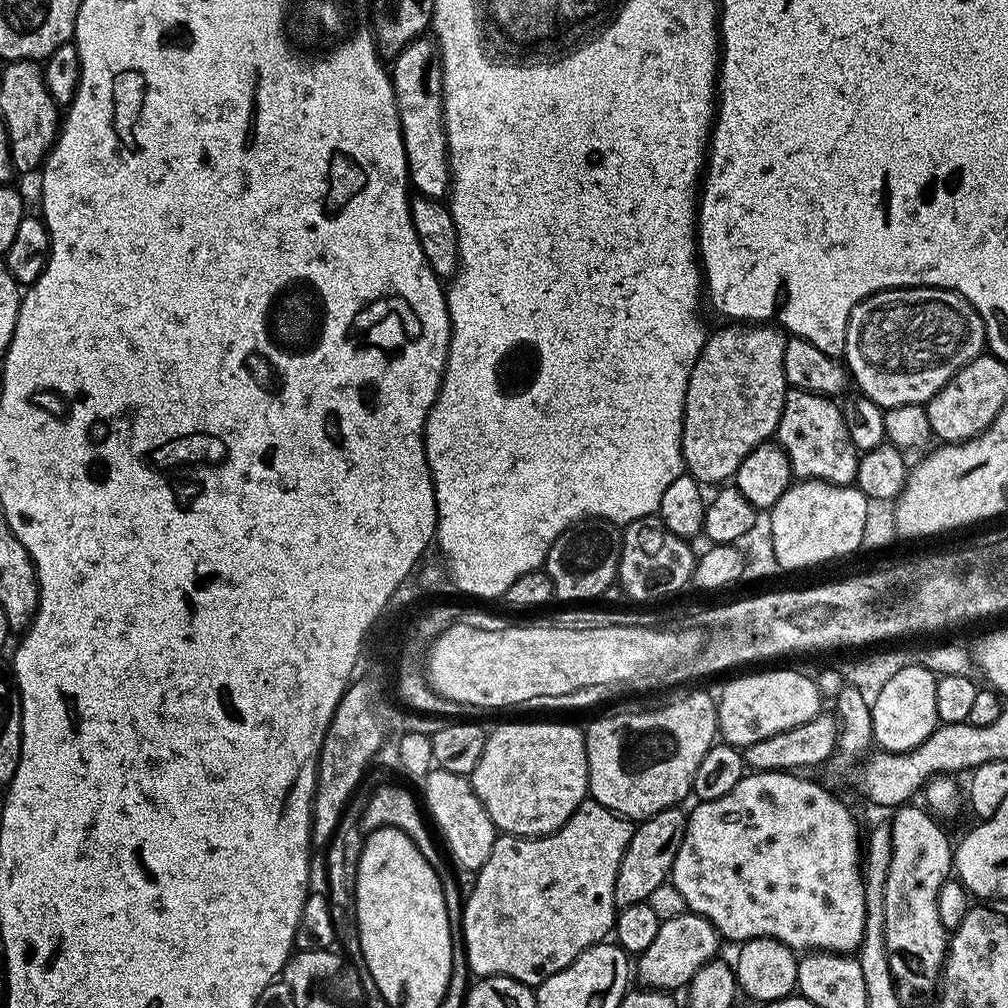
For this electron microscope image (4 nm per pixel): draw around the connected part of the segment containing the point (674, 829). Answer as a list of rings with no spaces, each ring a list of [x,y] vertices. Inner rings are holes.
[[[680,806],[667,808],[635,825],[616,879],[617,909],[648,902],[654,890],[664,886],[671,877],[674,858],[688,829],[688,812],[682,809]]]

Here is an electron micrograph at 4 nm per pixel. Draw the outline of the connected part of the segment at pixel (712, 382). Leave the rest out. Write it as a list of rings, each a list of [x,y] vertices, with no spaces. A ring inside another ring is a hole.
[[[736,322],[728,327],[732,328],[720,328],[705,339],[686,386],[680,445],[687,475],[692,476],[700,486],[720,486],[731,481],[746,454],[775,437],[776,427],[782,418],[784,399],[790,391],[786,370],[782,366],[789,337],[772,322]]]

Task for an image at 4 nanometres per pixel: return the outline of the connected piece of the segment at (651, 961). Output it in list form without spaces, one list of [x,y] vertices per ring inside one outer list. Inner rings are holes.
[[[684,911],[680,916],[662,920],[658,926],[658,934],[654,934],[654,942],[639,953],[641,985],[652,990],[683,989],[692,981],[694,974],[702,965],[717,955],[722,945],[722,937],[716,927],[705,916],[697,916],[695,912]]]

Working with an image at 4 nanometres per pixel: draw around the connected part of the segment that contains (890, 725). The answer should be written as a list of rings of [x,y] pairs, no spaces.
[[[922,665],[905,666],[879,691],[872,705],[872,738],[877,749],[885,752],[914,750],[940,724],[936,681],[938,676]]]

